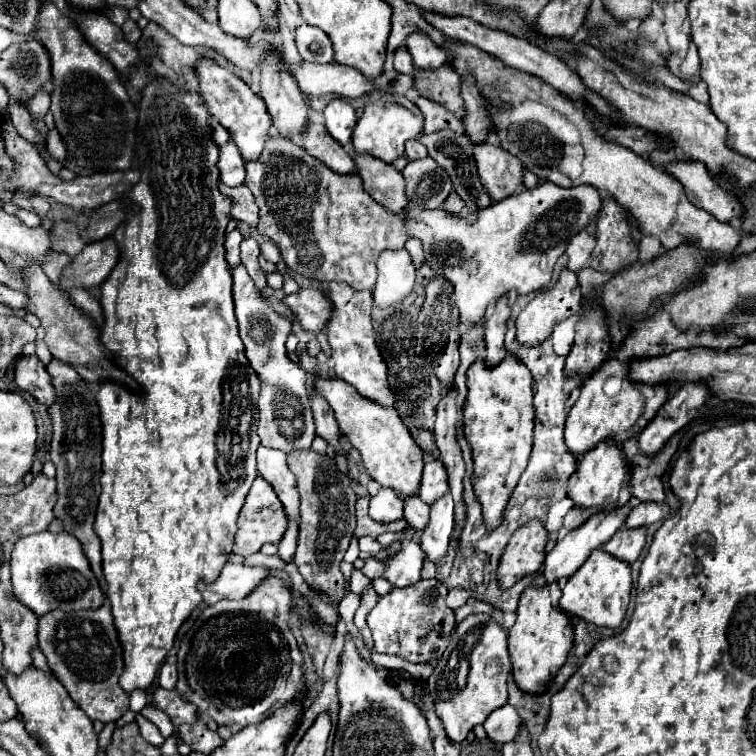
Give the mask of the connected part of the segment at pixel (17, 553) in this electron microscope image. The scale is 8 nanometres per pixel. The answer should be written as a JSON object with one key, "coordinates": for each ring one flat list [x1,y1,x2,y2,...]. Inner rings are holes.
{"coordinates":[[37,533,15,543,11,557,11,581,15,597,25,603,35,615,45,615,53,609,81,611,97,609,105,601,105,593,93,575,81,543,69,533]]}

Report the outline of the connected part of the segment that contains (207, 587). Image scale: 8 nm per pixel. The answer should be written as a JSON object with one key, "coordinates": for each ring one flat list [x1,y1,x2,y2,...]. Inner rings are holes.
{"coordinates":[[225,563,217,581,203,583,199,581,199,593,203,597,203,605,213,605,221,599,243,599,249,595,265,577,269,575,267,567,249,567]]}

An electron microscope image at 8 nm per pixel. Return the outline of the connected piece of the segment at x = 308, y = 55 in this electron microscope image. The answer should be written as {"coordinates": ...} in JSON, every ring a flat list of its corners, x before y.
{"coordinates":[[303,23,297,29,295,43,305,61,313,61,313,63,331,63,333,61,333,45,331,45,327,33,321,31,319,27,311,27,311,25]]}

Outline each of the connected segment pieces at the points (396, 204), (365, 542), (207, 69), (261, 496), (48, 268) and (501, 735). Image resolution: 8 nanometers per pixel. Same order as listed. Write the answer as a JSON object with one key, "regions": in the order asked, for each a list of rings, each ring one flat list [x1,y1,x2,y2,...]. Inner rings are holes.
{"regions":[[[355,153,353,159,355,159,357,175,365,185,365,191,389,211,403,213,403,209,407,207,403,175,395,171,393,165,377,161,375,157,363,153]],[[361,537,359,539,359,551,361,551,361,557,367,559,367,557,375,557,377,553,381,551,387,551,389,545,381,545,377,539,373,537]],[[201,57,201,61,197,61,195,73,199,77,201,97,209,109,209,113,231,133,231,137,237,143,245,161,257,159,263,151,265,137,271,127,271,117,269,117,269,111,265,109,263,99,259,95,255,95,249,89,249,85,243,83,233,71,221,67,217,61,213,61,209,57]],[[257,475,251,489,249,489,249,495,245,497,245,503,243,503,239,519,237,519,237,533,235,533,233,551,237,555,251,555,251,553,257,553,261,549,261,545,265,545,265,543,277,545,281,541,281,537,285,535,287,523,289,523,289,517,287,517,281,501,273,493,273,487,261,475]],[[53,251,49,253,49,257,45,257,45,265,41,265,43,273,51,279,51,281,57,281,61,269,65,267,65,263,71,261,71,257,67,253,59,253,59,251]],[[505,705,487,717,483,727,491,741,507,743,517,735,519,723,521,723,521,717,517,717,517,711,513,709,513,705]]]}

